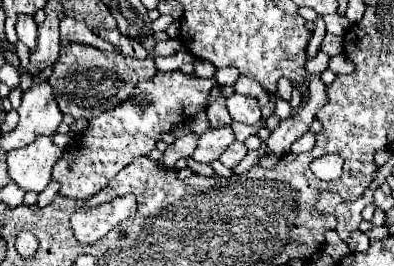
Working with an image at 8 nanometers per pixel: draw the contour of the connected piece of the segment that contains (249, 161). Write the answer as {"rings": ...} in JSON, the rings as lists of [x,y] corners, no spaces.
{"rings":[[[263,142],[261,147],[257,150],[248,150],[248,154],[244,159],[233,168],[236,175],[246,174],[254,165],[258,164],[258,160],[264,152],[268,152],[268,147]]]}

